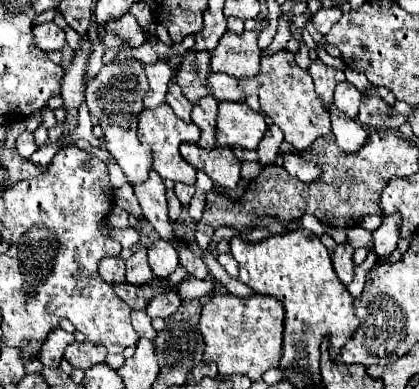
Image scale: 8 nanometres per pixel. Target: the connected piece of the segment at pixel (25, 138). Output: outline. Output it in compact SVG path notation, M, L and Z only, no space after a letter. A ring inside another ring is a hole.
M22 132L18 138L16 138L16 150L22 158L30 158L32 152L36 150L36 144L34 144L34 136L30 132Z

